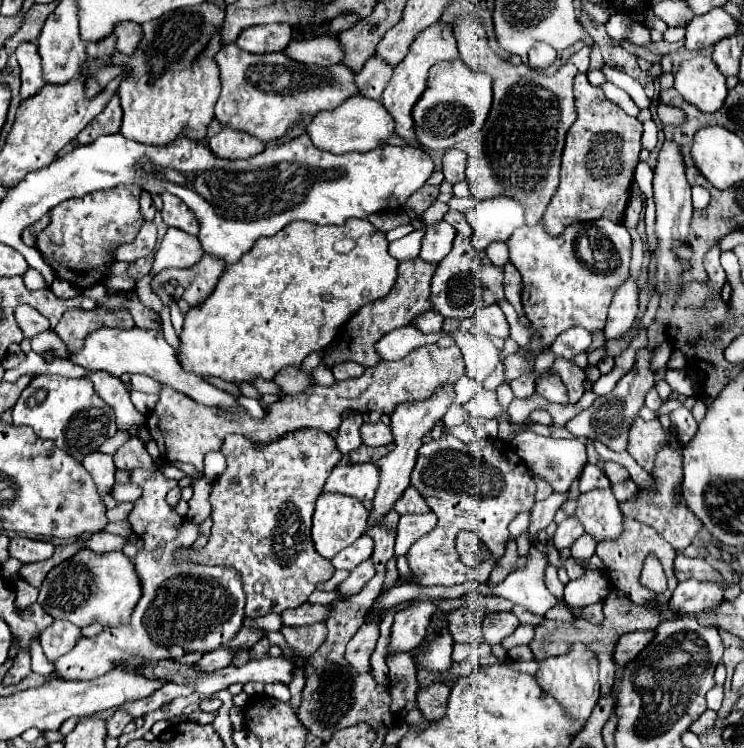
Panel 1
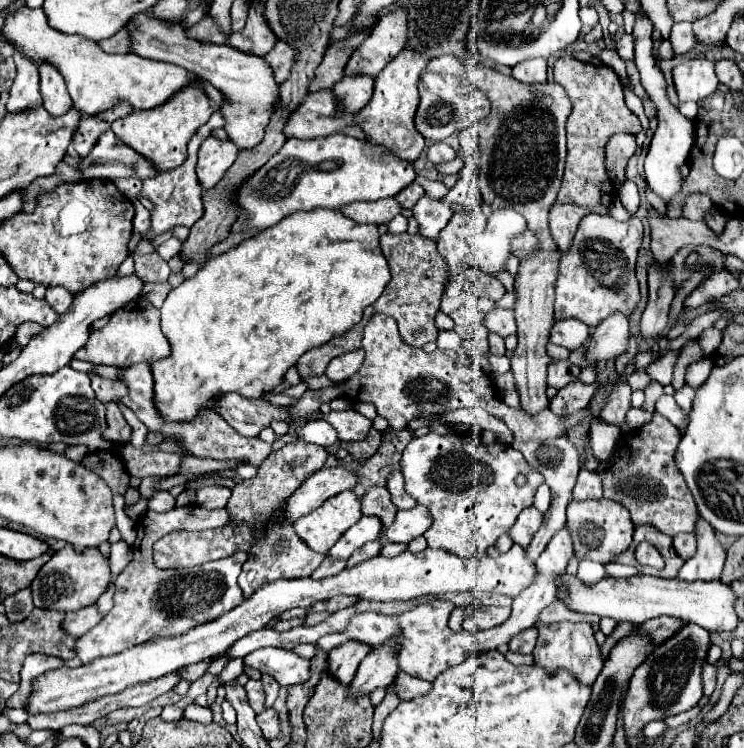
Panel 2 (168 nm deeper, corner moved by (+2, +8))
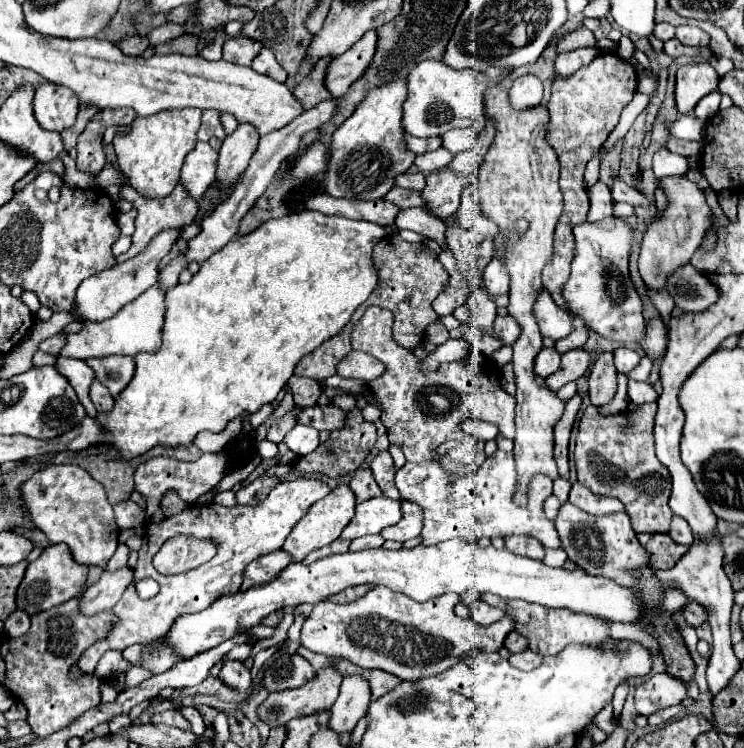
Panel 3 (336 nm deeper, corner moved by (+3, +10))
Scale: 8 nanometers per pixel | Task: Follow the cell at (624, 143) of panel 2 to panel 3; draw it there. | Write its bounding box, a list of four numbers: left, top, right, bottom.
[612,178,646,206]

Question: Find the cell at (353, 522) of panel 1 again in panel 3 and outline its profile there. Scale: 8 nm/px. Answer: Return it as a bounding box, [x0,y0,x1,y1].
[282,486,356,562]

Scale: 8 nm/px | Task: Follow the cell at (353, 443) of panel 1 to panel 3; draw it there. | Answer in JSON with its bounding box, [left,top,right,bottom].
[284,424,320,454]

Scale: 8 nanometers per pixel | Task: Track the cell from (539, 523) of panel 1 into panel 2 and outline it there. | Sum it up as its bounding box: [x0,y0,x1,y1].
[509,508,543,550]

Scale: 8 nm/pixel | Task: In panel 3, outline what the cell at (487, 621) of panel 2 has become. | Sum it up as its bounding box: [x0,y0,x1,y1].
[472,600,506,626]

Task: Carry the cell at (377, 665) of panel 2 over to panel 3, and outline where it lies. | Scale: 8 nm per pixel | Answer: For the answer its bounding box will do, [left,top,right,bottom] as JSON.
[330,676,370,732]

